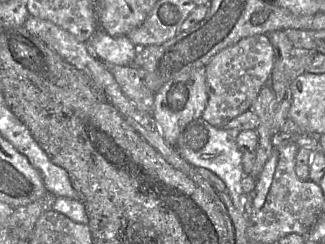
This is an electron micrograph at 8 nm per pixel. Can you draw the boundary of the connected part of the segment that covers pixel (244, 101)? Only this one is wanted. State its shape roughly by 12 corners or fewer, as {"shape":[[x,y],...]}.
{"shape":[[268,34],[205,66],[201,117],[222,127],[249,110],[274,64]]}

